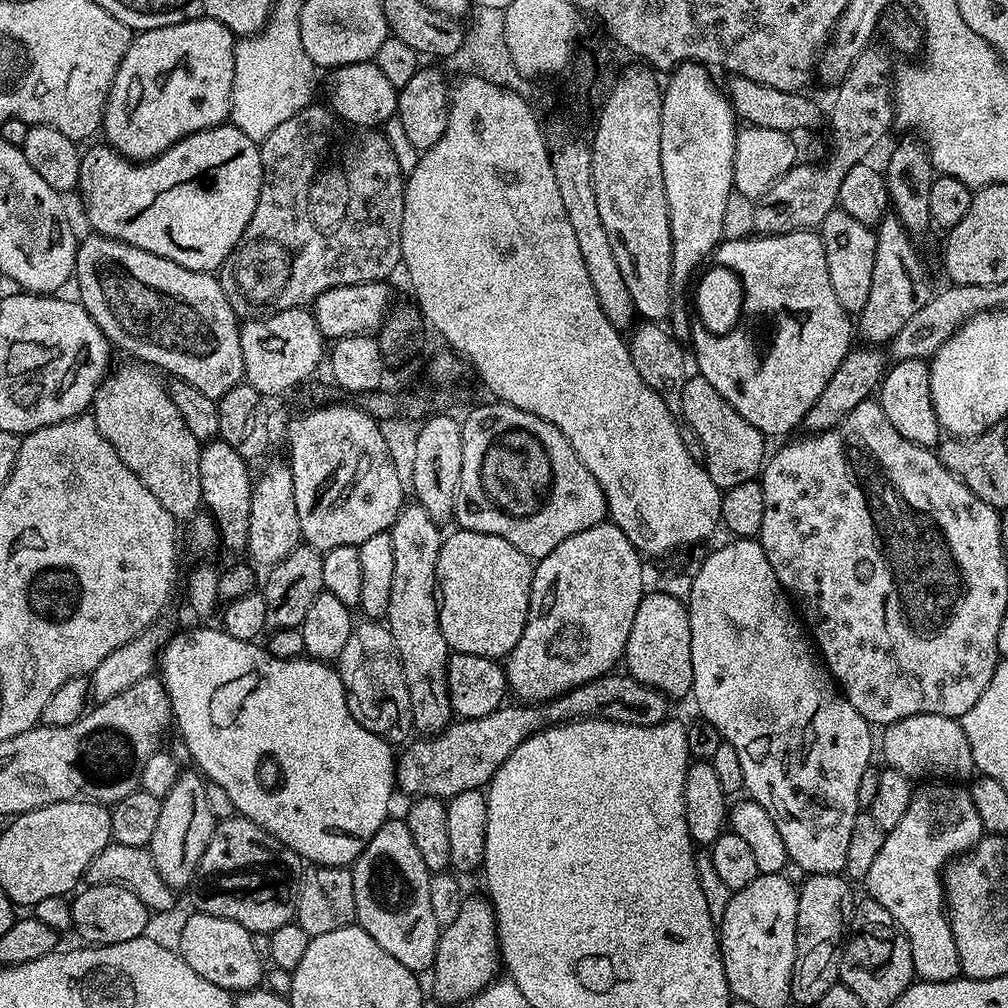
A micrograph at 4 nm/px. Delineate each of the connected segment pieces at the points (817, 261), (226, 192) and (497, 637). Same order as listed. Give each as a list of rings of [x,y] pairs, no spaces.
[[[805,230],[802,232],[787,232],[786,234],[778,234],[777,236],[757,235],[756,240],[731,240],[725,239],[716,247],[714,255],[711,257],[710,263],[699,273],[696,284],[696,312],[694,308],[694,323],[690,328],[690,345],[696,351],[696,364],[699,375],[706,378],[706,382],[710,382],[710,386],[714,386],[714,390],[718,390],[718,394],[722,394],[722,398],[726,398],[726,402],[730,402],[730,406],[734,406],[734,410],[738,410],[738,414],[742,414],[742,418],[746,418],[746,422],[750,422],[750,426],[754,426],[765,437],[784,436],[787,432],[792,432],[795,428],[799,429],[804,423],[804,416],[810,410],[810,406],[814,406],[814,402],[818,402],[818,398],[826,390],[826,382],[830,382],[830,378],[834,378],[834,370],[838,370],[838,366],[842,362],[842,358],[853,347],[852,332],[854,336],[854,324],[850,321],[850,313],[842,310],[842,302],[838,302],[838,297],[834,294],[834,286],[830,286],[830,270],[826,270],[826,250],[822,246],[819,235],[815,231]]]
[[[225,122],[217,128],[190,134],[161,156],[143,162],[129,162],[115,148],[100,142],[97,148],[85,151],[80,157],[78,193],[84,199],[84,212],[93,233],[125,240],[130,246],[170,258],[170,262],[178,262],[186,270],[215,273],[223,268],[224,259],[242,238],[242,230],[246,230],[250,218],[254,218],[263,177],[257,141],[246,138],[231,122]]]
[[[455,530],[443,537],[436,563],[436,586],[440,605],[440,625],[452,652],[478,654],[482,658],[500,662],[518,646],[522,630],[526,630],[526,618],[530,610],[533,561],[522,550],[510,546],[506,538],[494,534]]]

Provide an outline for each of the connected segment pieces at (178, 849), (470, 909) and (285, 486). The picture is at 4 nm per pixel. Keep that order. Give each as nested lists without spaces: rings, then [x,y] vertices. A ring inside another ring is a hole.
[[[181,771],[174,786],[170,786],[168,793],[162,797],[158,826],[154,830],[154,838],[150,845],[154,866],[158,866],[158,874],[162,874],[162,882],[166,882],[166,886],[174,890],[187,889],[191,885],[198,870],[198,862],[218,823],[216,816],[210,814],[210,801],[206,799],[205,781],[195,771],[192,772]]]
[[[472,896],[461,903],[458,910],[458,918],[454,922],[443,925],[440,937],[436,943],[436,961],[432,963],[430,977],[432,976],[432,988],[440,1000],[461,1000],[467,1002],[473,996],[478,995],[482,989],[488,987],[497,979],[501,971],[500,940],[496,937],[496,912],[487,899]]]
[[[287,463],[276,464],[268,468],[260,477],[256,476],[252,487],[250,502],[249,534],[246,547],[247,559],[253,565],[261,564],[264,570],[282,562],[295,550],[301,547],[302,537],[298,522],[298,506],[294,506],[294,478],[292,469]]]

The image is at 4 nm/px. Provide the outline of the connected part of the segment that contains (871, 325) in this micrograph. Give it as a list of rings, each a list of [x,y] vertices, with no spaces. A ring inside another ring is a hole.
[[[894,214],[880,219],[876,233],[876,249],[874,250],[874,279],[870,282],[870,299],[858,314],[858,332],[865,336],[872,346],[884,346],[891,342],[906,326],[914,314],[929,298],[928,272],[924,269],[924,260],[920,252],[911,244],[910,233],[902,226],[902,222]]]

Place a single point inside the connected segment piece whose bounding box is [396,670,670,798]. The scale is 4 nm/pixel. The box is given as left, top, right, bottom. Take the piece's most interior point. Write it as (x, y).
(464, 756)

